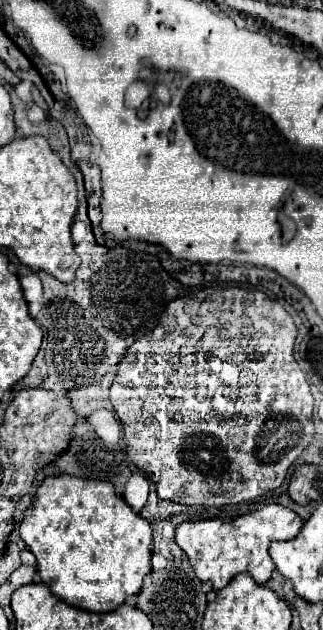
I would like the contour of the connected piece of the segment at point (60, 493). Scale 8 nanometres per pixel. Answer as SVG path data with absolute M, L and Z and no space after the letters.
M63 474L63 476L49 476L43 480L43 484L37 488L35 492L35 500L31 504L31 508L25 512L25 518L21 522L21 540L27 544L27 548L35 554L35 560L37 560L37 570L39 570L39 576L43 580L43 584L49 586L49 590L57 596L61 596L67 604L75 606L75 608L81 608L81 610L89 610L89 612L113 612L117 606L121 606L125 602L127 596L133 596L141 590L141 584L145 580L145 576L151 572L151 524L147 520L143 520L137 512L131 510L131 506L115 494L115 488L111 482L105 482L105 480L83 480L83 478L77 478L77 476L69 476L69 474Z

